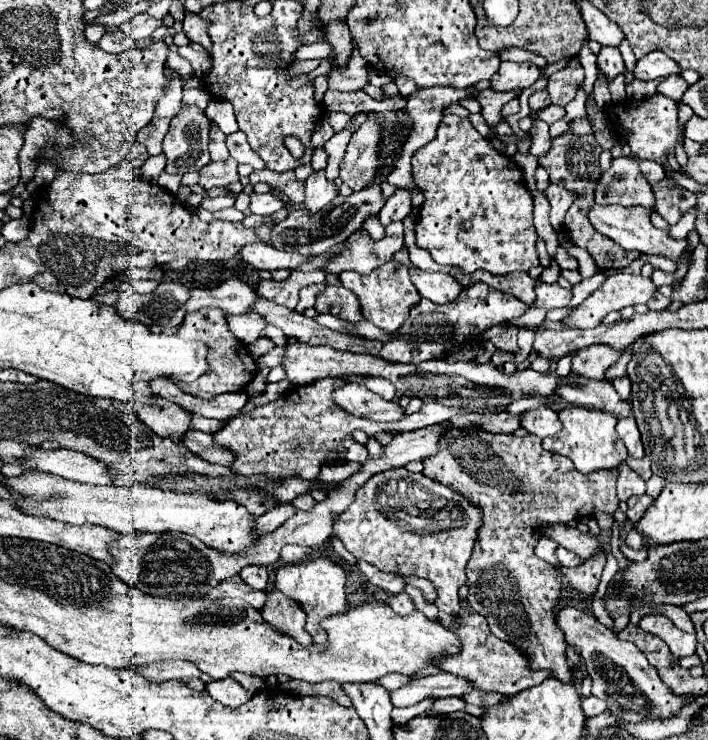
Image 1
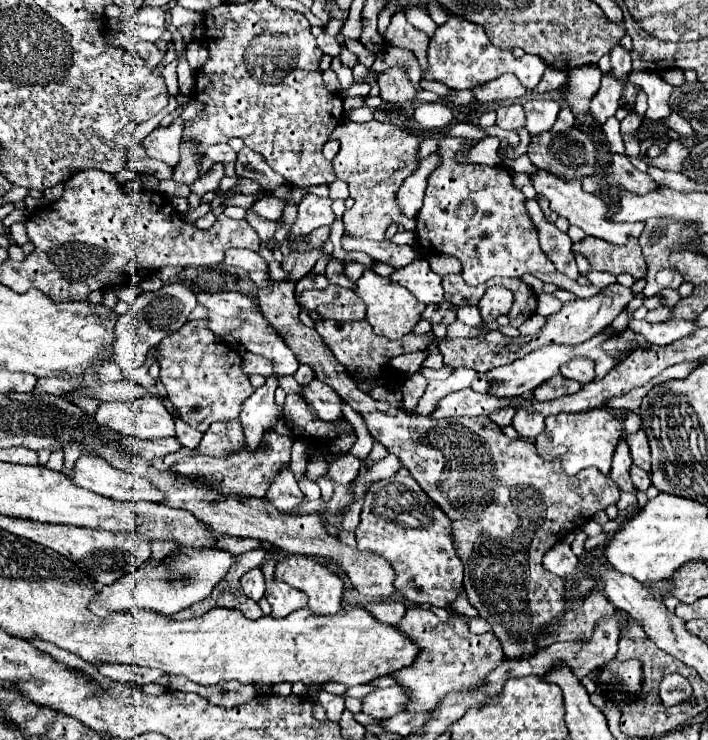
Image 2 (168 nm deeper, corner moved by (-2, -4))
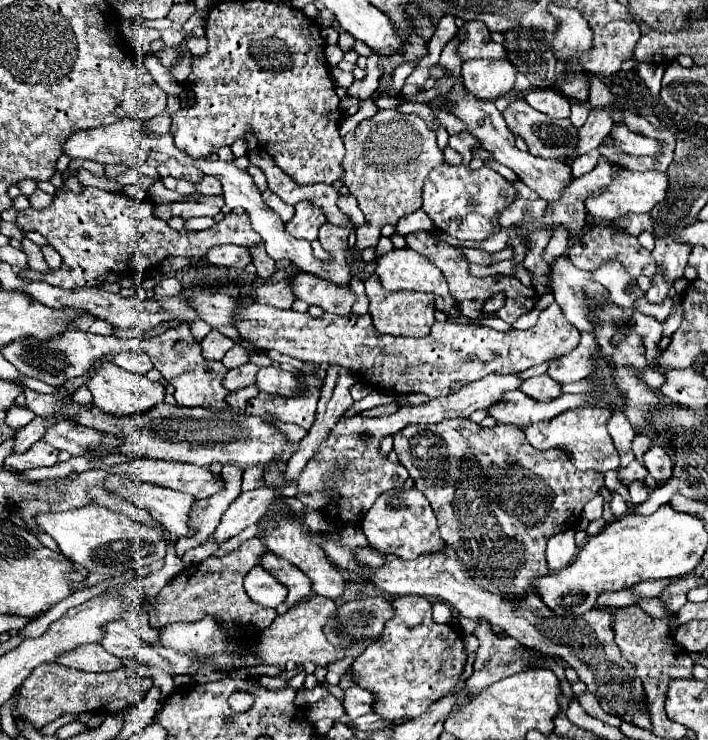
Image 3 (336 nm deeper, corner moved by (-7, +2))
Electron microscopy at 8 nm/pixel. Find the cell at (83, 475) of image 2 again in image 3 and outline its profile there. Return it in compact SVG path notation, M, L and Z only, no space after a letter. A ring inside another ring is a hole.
M110 476L106 486L130 500L132 504L144 508L156 522L160 522L174 536L194 536L194 530L188 526L190 510L194 504L192 494L176 492L170 488L154 486L154 484L130 484L122 476Z

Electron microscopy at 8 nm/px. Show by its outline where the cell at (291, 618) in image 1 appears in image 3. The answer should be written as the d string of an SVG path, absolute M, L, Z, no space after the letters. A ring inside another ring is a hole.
M264 552L262 560L260 560L262 568L268 570L278 582L282 582L288 588L288 598L286 604L294 606L298 600L302 600L306 594L310 594L310 578L306 578L306 574L302 574L302 570L298 570L294 564L284 562L284 558L276 556L274 552Z

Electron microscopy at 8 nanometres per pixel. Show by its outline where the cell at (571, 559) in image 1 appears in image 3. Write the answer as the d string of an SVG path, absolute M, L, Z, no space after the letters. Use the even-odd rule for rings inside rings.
M564 530L556 536L552 536L548 540L548 546L546 546L548 568L554 572L566 568L574 560L576 552L578 552L578 548L574 542L574 530Z

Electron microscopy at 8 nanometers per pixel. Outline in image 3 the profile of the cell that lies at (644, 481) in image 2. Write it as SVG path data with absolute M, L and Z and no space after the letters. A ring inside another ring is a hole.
M634 460L634 462L630 462L628 466L618 468L618 480L620 480L620 484L624 484L624 486L628 488L632 482L644 480L644 476L646 476L644 470L646 470L646 468L644 468L638 460Z

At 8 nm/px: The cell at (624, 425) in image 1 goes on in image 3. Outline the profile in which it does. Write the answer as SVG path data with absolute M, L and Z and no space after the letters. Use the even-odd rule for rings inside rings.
M652 446L646 454L644 454L644 466L648 470L648 474L656 480L656 482L666 482L672 474L674 462L672 458L664 452L664 448L660 446Z

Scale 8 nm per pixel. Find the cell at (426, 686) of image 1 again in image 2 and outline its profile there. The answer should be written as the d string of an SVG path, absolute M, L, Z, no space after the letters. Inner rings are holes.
M397 684L365 696L363 712L373 718L389 718L399 712L405 712L405 704L409 704L409 692L405 692L405 688Z

